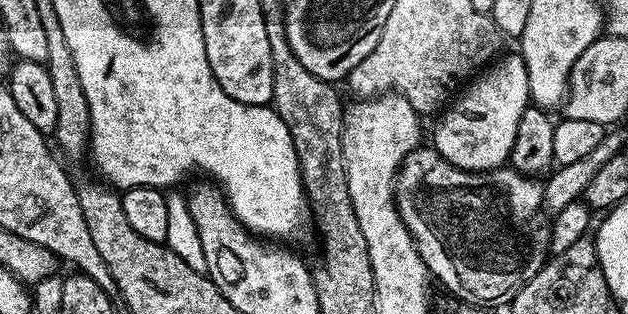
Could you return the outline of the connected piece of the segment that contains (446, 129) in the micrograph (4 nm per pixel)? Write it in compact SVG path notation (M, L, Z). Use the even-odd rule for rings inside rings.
M521 54L505 55L495 58L465 88L467 91L463 90L441 112L442 120L434 131L434 150L465 171L494 171L509 160L516 141L516 128L520 126L520 113L524 113L531 102L528 69Z

